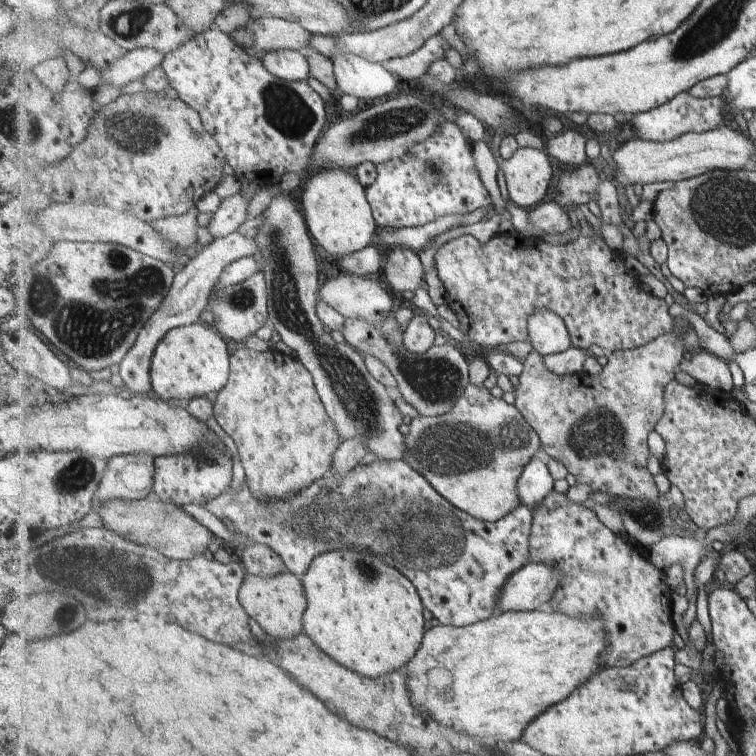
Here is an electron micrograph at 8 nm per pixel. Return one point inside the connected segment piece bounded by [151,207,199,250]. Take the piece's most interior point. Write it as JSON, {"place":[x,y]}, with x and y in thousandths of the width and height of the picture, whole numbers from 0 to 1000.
{"place":[235,303]}

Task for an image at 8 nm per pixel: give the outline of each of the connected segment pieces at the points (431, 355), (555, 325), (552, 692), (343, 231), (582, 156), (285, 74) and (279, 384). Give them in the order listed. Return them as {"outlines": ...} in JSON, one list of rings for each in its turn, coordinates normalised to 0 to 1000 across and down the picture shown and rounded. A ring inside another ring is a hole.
{"outlines":[[[[528,431],[525,442],[525,474],[515,476],[515,489],[522,495],[536,529],[554,544],[556,550],[575,552],[597,545],[604,529],[620,511],[620,479],[611,466],[597,454],[573,456],[562,468],[546,468],[534,452],[536,437]]],[[[710,410],[700,418],[700,451],[708,464],[720,470],[737,468],[758,458],[746,421],[731,410]]],[[[724,803],[705,810],[664,810],[612,829],[583,825],[570,829],[554,862],[537,881],[544,929],[602,968],[651,983],[684,981],[692,978],[694,964],[708,950],[753,923],[753,918],[800,884],[795,881],[795,868],[800,864],[802,840],[798,817],[769,820]]],[[[456,222],[417,225],[405,235],[399,272],[409,307],[429,328],[434,343],[443,348],[451,339],[475,333],[499,320],[501,299],[483,250],[472,233],[462,230]]],[[[753,169],[724,185],[722,200],[739,214],[763,221],[779,213],[774,201],[774,189],[770,177]]],[[[385,65],[358,66],[348,74],[351,90],[374,106],[409,106],[411,91],[403,69]]],[[[320,455],[306,471],[304,504],[282,533],[283,553],[312,586],[324,634],[337,659],[380,661],[438,627],[442,601],[455,581],[419,516],[418,500],[398,479],[398,474],[372,468],[364,462],[344,467]]]]}

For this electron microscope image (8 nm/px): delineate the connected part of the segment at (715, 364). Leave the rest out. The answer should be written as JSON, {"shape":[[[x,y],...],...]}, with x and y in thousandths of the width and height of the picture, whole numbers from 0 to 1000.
{"shape":[[[933,462],[918,464],[914,476],[901,479],[897,489],[909,492],[919,504],[938,511],[943,517],[967,520],[970,516],[970,497],[962,476]]]}

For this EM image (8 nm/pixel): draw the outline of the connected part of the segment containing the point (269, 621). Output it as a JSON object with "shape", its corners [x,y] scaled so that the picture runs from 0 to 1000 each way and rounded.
{"shape":[[[382,754],[366,762],[328,759],[317,780],[317,795],[329,815],[360,847],[390,844],[402,836],[401,817],[407,806],[407,791],[401,766]]]}

